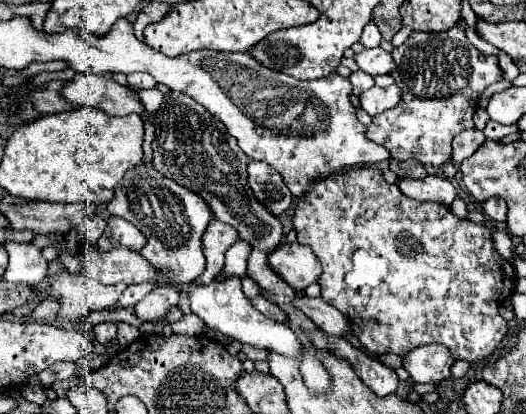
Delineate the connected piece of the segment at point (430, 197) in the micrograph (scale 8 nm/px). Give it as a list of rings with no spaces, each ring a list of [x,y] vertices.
[[[426,176],[422,180],[400,180],[400,190],[420,202],[440,202],[444,206],[450,206],[456,198],[456,188],[450,180],[442,176]]]

